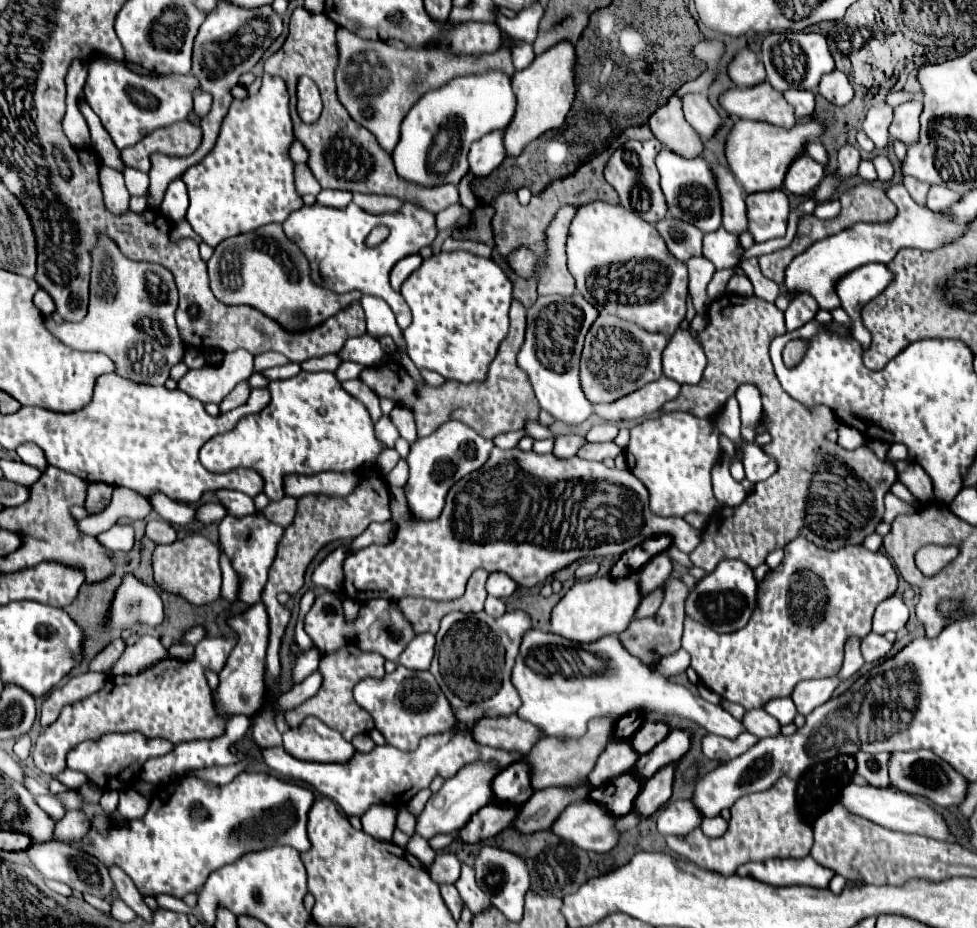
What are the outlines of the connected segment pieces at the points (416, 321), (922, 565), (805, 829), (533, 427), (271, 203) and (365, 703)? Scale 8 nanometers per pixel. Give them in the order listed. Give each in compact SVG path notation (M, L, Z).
M440 251L424 259L424 263L404 281L402 297L412 309L412 325L404 331L408 355L418 369L430 369L446 379L460 383L484 381L492 359L508 333L508 309L512 303L512 281L492 261L468 251Z
M926 545L916 553L916 565L924 575L936 575L944 565L948 565L958 555L956 547Z
M780 777L770 789L762 793L750 793L736 801L730 809L731 819L728 831L722 837L710 839L702 829L690 831L686 837L668 835L668 847L680 857L706 865L708 869L718 869L718 873L734 873L738 865L748 861L764 861L774 857L806 857L812 847L812 825L808 825L796 803L796 781Z
M527 422L524 429L531 437L536 440L542 440L553 437L553 434L547 427L542 426L537 422Z
M264 73L262 87L256 95L250 95L244 101L232 101L230 111L224 117L216 147L206 155L206 161L190 167L182 175L190 199L186 219L192 229L202 237L202 241L206 241L210 247L216 247L228 237L250 233L268 223L284 223L292 211L304 205L294 185L294 161L288 155L288 149L294 143L288 103L290 95L284 79Z
M398 665L394 673L386 673L382 679L368 677L360 681L354 687L354 697L356 703L372 715L376 729L386 739L386 745L402 751L414 751L426 735L458 729L458 719L430 671L414 671Z

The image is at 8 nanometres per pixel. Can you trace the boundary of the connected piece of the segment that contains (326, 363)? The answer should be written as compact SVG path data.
M336 354L324 355L324 357L318 357L318 359L304 361L302 369L304 371L336 371L341 362Z

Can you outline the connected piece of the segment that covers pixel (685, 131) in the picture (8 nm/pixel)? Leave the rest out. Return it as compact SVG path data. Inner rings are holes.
M678 95L670 97L670 101L650 117L648 127L668 149L682 153L684 157L698 157L704 151L704 141L684 119L682 97Z

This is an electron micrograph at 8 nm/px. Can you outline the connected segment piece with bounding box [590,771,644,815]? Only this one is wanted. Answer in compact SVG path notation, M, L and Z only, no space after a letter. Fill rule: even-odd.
M628 771L624 775L610 779L602 787L592 789L590 799L610 807L610 811L616 813L616 815L626 815L626 813L632 811L634 797L640 793L642 783L644 781L634 771Z

